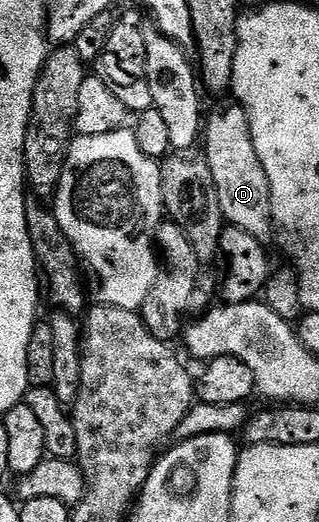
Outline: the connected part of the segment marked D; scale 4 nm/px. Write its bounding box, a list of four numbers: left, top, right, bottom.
[204,103,275,243]

